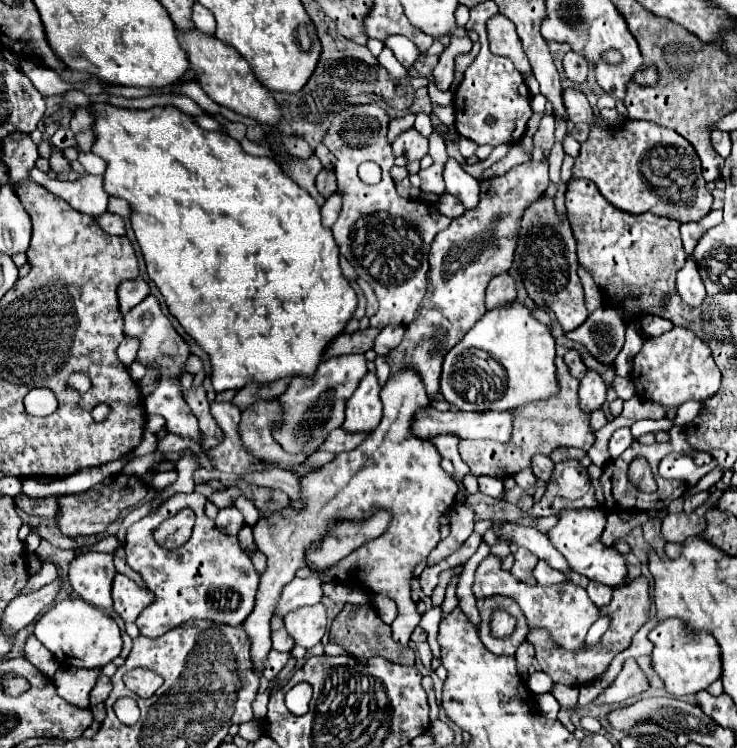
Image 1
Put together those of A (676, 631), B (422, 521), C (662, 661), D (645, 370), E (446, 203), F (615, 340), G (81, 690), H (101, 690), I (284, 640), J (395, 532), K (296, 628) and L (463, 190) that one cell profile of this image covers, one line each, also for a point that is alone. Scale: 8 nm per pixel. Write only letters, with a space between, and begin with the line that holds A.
A C
B J
D
E
F
G
H
I
K
L

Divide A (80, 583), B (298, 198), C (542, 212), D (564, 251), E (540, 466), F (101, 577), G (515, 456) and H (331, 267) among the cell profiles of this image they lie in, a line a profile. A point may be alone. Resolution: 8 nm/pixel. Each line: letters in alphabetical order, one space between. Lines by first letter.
A F
B H
C D
E
G

